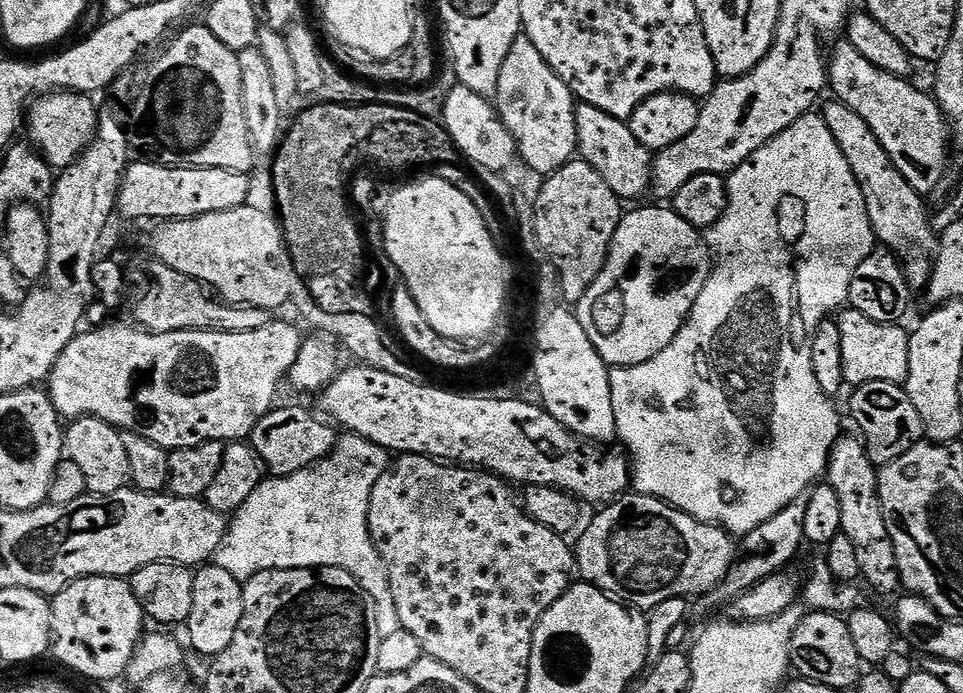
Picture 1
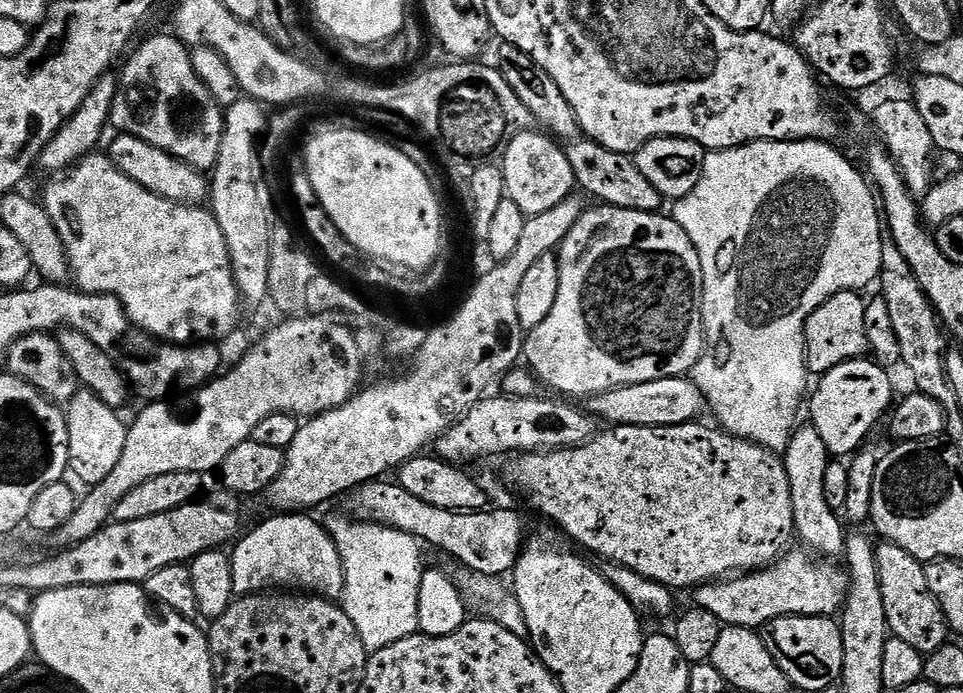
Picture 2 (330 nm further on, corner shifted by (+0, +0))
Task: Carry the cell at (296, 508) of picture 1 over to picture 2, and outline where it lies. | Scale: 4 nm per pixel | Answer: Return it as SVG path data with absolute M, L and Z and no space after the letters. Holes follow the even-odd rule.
M348 518L334 521L330 531L344 567L342 607L350 622L354 622L362 646L371 654L394 642L402 642L402 638L417 635L418 586L422 586L422 574L426 571L426 563L420 557L421 541L402 530L387 528L385 524L362 524Z

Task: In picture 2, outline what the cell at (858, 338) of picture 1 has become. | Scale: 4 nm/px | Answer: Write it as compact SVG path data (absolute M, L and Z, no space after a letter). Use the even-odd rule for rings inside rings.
M839 292L810 318L804 327L804 361L809 373L813 377L825 376L834 366L842 366L842 362L858 360L869 355L868 343L866 342L866 300L860 292Z

